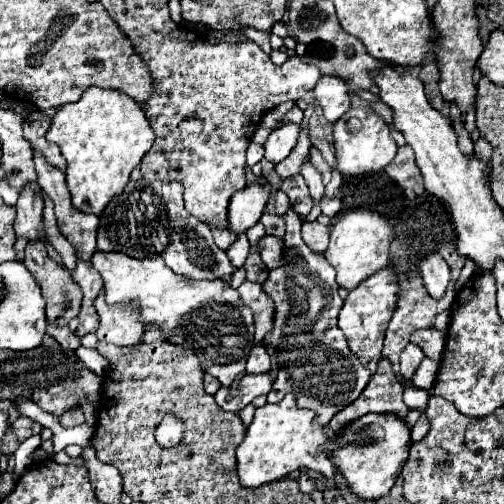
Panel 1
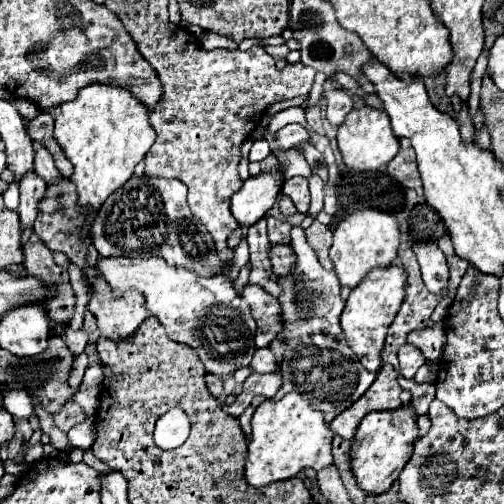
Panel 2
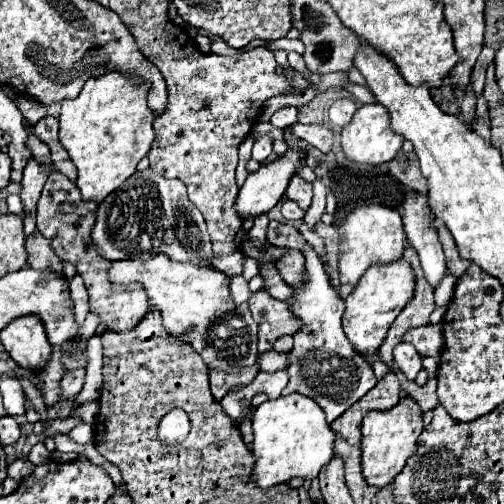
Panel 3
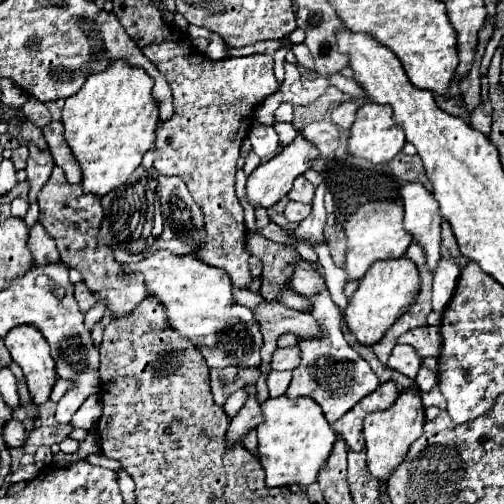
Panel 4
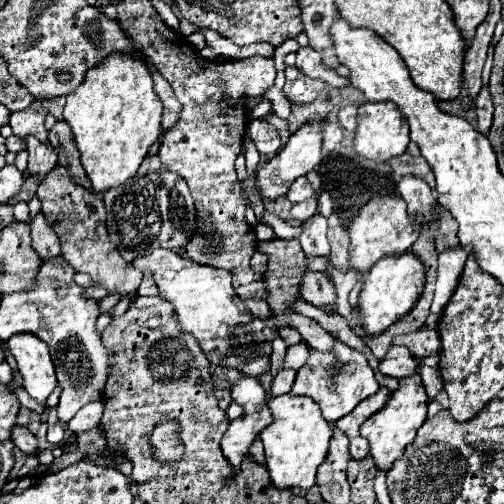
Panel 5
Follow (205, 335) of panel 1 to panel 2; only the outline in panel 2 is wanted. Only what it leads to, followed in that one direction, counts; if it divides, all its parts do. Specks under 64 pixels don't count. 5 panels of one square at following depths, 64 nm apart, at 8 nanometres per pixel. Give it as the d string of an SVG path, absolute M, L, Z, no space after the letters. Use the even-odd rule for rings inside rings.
M98 258L100 274L112 288L112 296L118 298L128 290L138 290L146 298L146 310L156 316L166 328L166 334L174 342L192 346L206 366L206 372L218 376L223 382L223 395L237 396L243 385L234 380L234 372L248 366L254 346L256 322L250 314L248 304L234 290L228 276L202 278L184 268L172 268L160 258Z

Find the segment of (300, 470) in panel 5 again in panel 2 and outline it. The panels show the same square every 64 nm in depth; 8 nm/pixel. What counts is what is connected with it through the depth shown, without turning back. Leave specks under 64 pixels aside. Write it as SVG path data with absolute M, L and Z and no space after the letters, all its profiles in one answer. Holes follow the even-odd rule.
M298 392L286 394L278 402L266 400L256 408L252 418L252 436L244 458L244 478L250 486L262 488L270 482L292 478L304 468L314 468L316 472L328 468L332 464L332 438L334 434L328 424L324 424L322 412L310 408L308 400Z

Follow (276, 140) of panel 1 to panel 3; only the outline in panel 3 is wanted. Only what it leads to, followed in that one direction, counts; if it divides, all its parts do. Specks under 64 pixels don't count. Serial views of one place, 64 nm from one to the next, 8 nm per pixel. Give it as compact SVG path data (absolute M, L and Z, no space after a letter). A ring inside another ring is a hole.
M292 124L288 128L296 138L302 138L306 142L310 142L312 146L316 146L322 152L328 152L334 144L332 140L332 132L326 126L304 126L304 124Z

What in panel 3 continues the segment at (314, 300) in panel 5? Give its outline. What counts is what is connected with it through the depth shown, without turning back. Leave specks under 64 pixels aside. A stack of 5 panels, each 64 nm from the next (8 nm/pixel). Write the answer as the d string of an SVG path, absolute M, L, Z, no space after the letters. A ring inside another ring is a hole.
M286 250L286 254L282 254L276 260L276 268L278 268L278 272L286 284L300 286L300 276L304 270L304 258L300 256L298 250Z

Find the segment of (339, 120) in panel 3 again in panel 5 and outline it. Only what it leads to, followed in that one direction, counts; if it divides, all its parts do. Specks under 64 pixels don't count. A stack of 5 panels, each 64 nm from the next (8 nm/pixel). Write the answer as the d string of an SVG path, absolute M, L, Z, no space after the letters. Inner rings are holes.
M348 104L348 106L340 108L340 112L338 112L338 124L342 128L346 128L348 132L354 132L356 130L356 112L358 112L356 104Z

